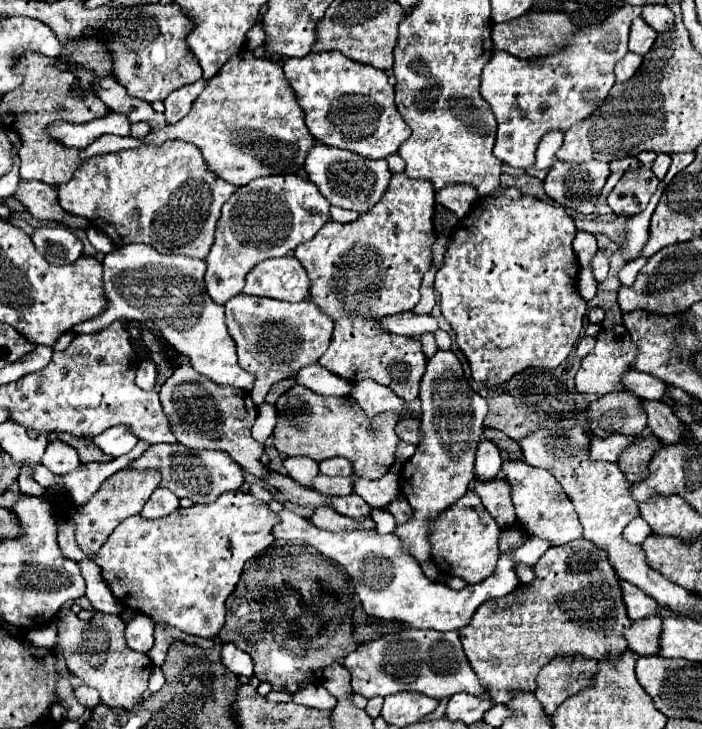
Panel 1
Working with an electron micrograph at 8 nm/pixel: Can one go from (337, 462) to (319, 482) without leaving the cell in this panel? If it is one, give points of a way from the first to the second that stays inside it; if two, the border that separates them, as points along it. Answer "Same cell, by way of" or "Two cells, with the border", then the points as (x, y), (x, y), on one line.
Two cells, with the border (319, 474), (328, 477), (353, 475)

